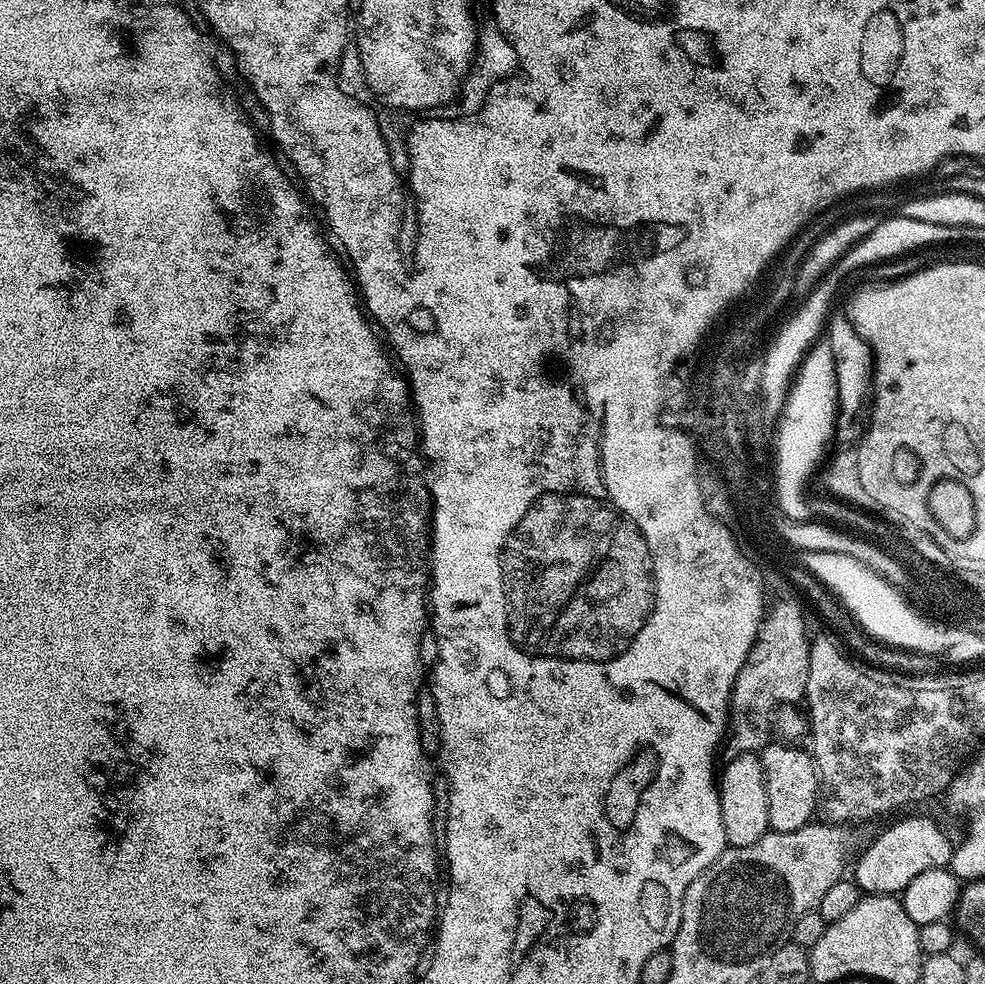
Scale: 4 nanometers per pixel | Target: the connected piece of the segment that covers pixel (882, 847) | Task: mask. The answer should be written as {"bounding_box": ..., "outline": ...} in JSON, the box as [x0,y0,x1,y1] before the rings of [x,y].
{"bounding_box":[854,816,954,896],"outline":[[[908,816],[905,820],[893,819],[889,828],[884,828],[868,844],[864,853],[855,857],[854,879],[861,893],[873,896],[896,896],[910,886],[918,874],[926,870],[938,870],[951,865],[954,844],[928,816]]]}

